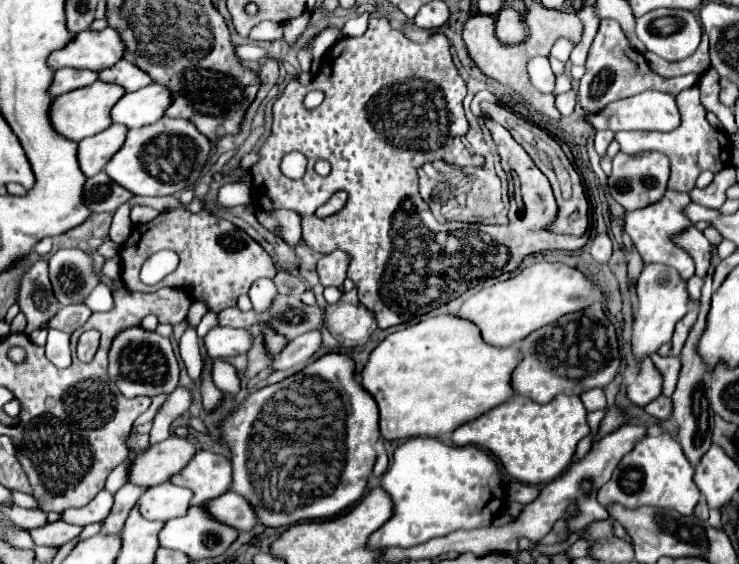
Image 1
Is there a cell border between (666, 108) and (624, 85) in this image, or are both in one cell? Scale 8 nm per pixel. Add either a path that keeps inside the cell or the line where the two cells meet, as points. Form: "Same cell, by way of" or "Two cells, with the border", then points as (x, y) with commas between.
Two cells, with the border (586, 113), (600, 111), (601, 107), (607, 106), (610, 102), (629, 98), (645, 91), (655, 90), (672, 93), (675, 97)

